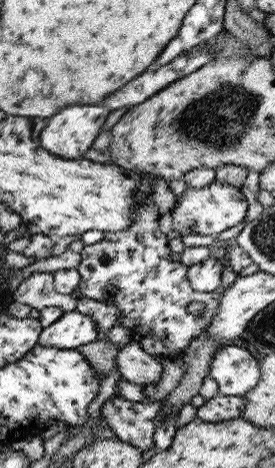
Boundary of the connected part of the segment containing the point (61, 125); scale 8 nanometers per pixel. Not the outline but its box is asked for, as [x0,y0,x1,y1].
[40,104,110,159]

